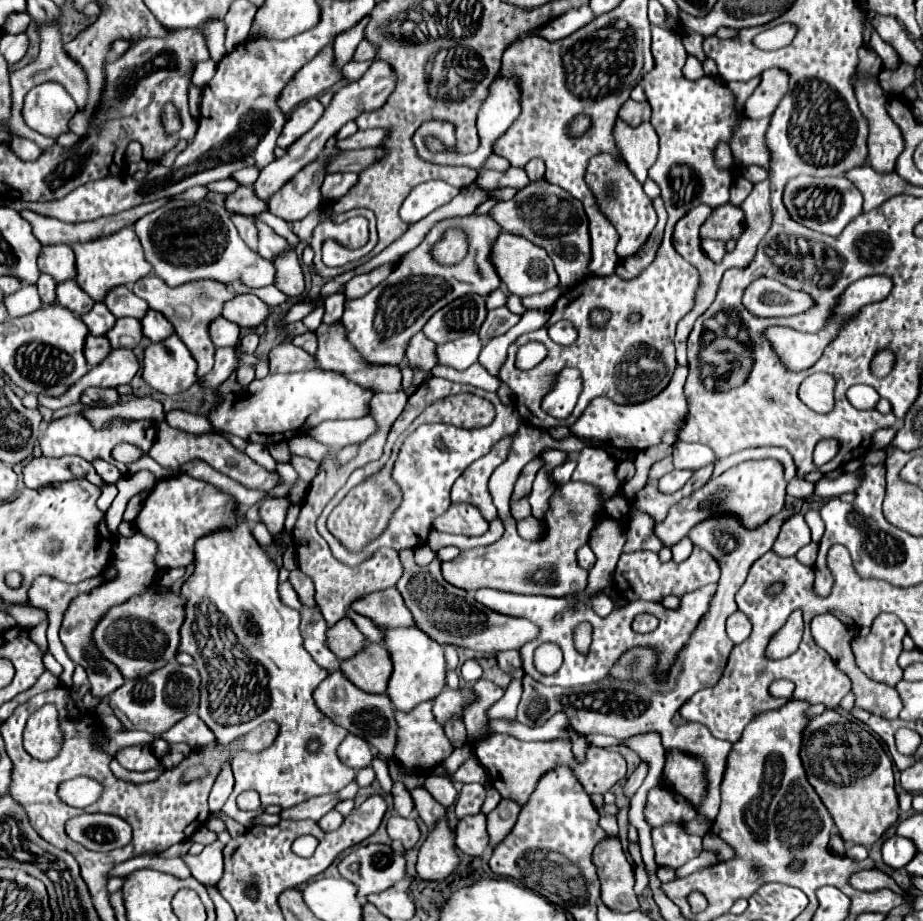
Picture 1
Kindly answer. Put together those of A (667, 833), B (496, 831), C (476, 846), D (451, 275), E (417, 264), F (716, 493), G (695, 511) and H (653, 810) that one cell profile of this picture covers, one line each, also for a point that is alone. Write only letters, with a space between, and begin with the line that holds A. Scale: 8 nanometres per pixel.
A
B
C
D E
F G
H

